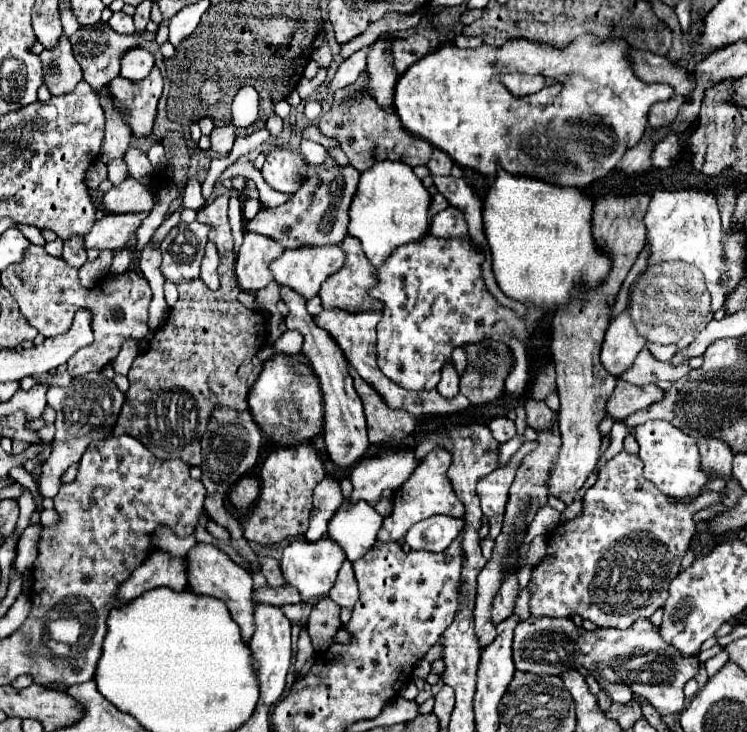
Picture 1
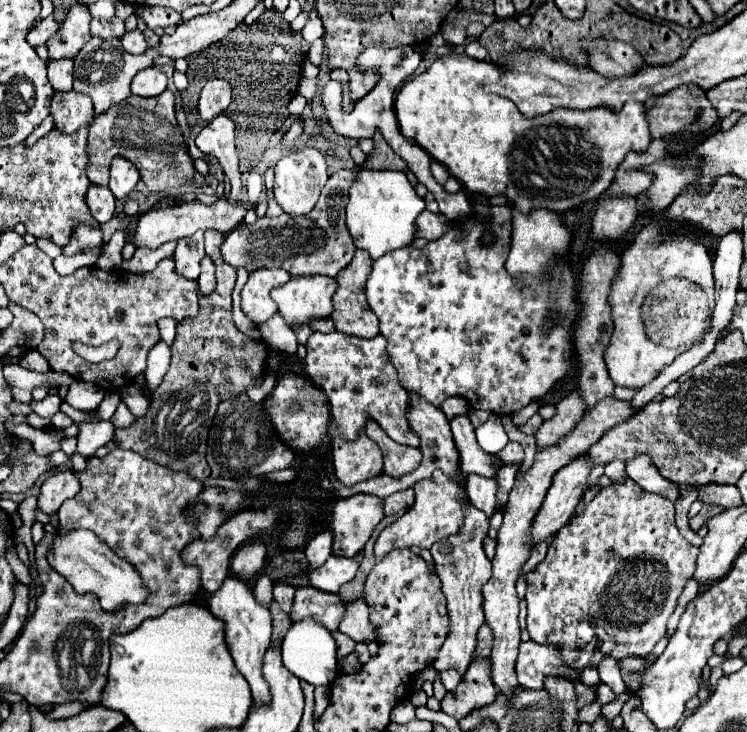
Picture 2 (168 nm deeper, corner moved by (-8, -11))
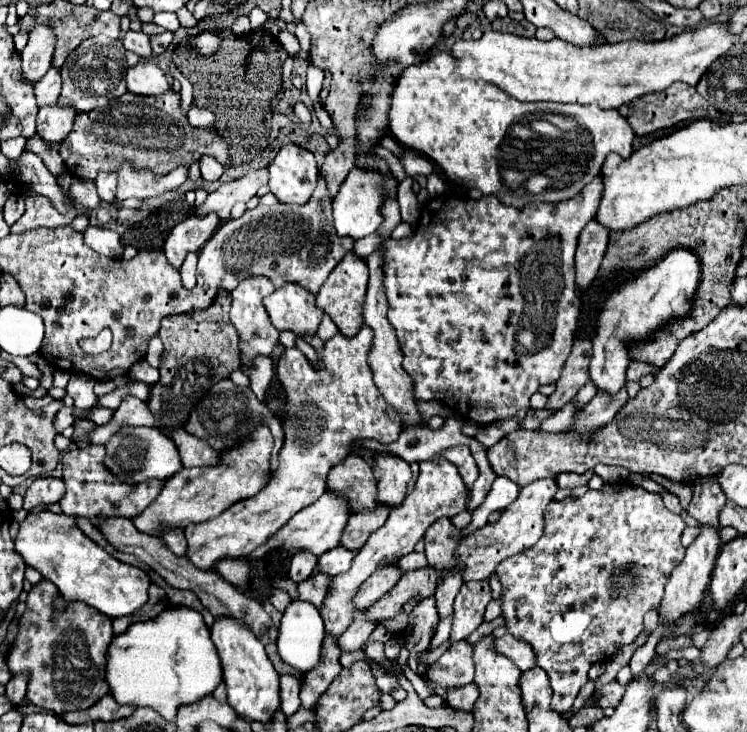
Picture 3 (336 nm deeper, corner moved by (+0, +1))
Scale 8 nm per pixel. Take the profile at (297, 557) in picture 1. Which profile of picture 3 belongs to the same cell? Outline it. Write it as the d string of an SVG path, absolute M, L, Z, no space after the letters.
M338 546L338 548L330 550L330 552L324 552L318 558L318 570L322 574L328 574L328 576L338 576L338 574L342 574L342 572L346 572L350 568L352 558L354 558L354 552L350 552L344 546Z

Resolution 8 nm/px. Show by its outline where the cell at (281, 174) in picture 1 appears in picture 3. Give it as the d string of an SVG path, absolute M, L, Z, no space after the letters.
M298 144L282 146L268 166L270 192L284 204L306 204L318 180L316 158Z

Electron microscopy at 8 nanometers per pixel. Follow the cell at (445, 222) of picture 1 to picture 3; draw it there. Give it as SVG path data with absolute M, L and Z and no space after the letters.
M370 234L370 236L354 242L354 252L358 252L358 254L364 256L364 258L368 258L368 256L374 252L374 248L376 248L376 244L378 244L380 240L382 240L382 238L380 238L378 234Z

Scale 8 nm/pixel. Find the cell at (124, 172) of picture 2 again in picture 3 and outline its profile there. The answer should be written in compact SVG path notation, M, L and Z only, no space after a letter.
M98 172L96 186L102 202L112 202L116 196L116 184L118 184L118 172Z

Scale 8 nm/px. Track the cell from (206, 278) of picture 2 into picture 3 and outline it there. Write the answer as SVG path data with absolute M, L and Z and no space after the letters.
M190 252L184 260L184 264L180 266L180 274L182 274L182 284L186 288L194 288L196 286L196 260L198 260L198 254L196 252Z

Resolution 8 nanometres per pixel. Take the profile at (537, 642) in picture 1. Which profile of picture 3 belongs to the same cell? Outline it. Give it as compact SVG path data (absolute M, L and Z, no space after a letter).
M506 634L506 636L498 638L496 646L498 646L498 652L502 652L508 660L512 660L520 668L520 672L526 672L532 666L536 666L532 646L524 644L522 640L516 640L512 634Z

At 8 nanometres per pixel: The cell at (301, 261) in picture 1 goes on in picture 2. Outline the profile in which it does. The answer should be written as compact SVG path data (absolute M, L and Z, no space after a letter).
M328 276L292 278L280 288L272 290L272 300L288 326L310 324L312 320L330 318L332 294L338 284Z

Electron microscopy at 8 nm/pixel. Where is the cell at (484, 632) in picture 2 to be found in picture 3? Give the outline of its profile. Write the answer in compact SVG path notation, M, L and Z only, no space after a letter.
M468 640L454 642L428 670L428 678L434 686L452 688L464 686L474 680L472 664L472 644Z

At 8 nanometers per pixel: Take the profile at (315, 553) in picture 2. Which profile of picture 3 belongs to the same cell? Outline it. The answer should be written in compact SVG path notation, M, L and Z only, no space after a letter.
M300 550L298 554L292 556L292 562L290 562L290 570L288 570L288 576L298 584L302 580L306 580L306 576L310 576L316 568L316 556L308 550Z

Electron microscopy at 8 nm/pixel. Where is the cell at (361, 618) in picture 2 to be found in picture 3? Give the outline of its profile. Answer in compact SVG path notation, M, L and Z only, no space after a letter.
M364 610L354 612L352 624L350 624L348 630L338 638L340 648L342 648L344 652L358 650L358 648L370 638L370 634L376 630L376 626L378 626L378 624L374 624L374 620L370 620Z

